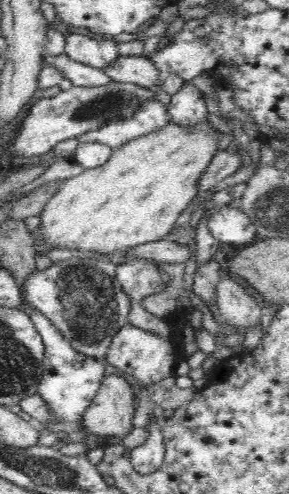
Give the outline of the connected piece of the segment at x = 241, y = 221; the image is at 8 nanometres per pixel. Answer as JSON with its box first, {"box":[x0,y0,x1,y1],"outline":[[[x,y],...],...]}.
{"box":[208,206,258,245],"outline":[[[225,206],[216,210],[208,221],[208,229],[221,243],[242,245],[258,241],[256,227],[238,207]]]}

